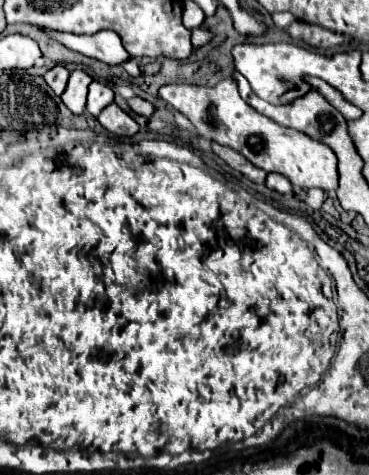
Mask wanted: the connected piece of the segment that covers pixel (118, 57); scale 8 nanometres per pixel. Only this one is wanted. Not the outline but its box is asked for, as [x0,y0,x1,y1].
[48,30,128,66]

